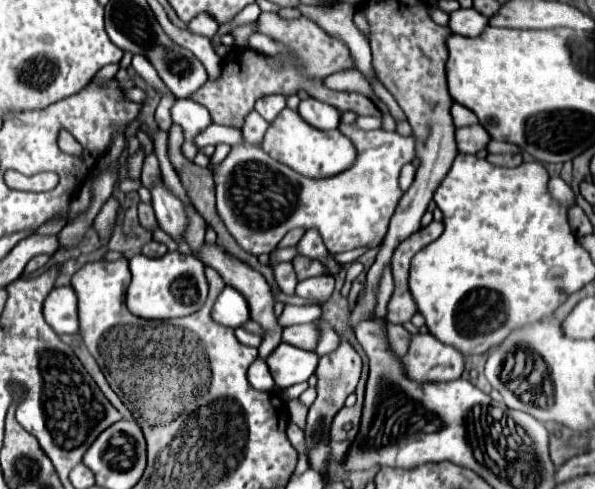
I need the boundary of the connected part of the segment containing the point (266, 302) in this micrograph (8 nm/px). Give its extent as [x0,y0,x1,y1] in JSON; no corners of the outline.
[199,243,283,359]

